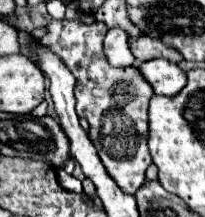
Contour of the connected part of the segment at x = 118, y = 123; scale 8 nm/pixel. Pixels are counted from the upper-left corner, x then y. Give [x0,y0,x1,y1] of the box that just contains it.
[41,20,153,194]

